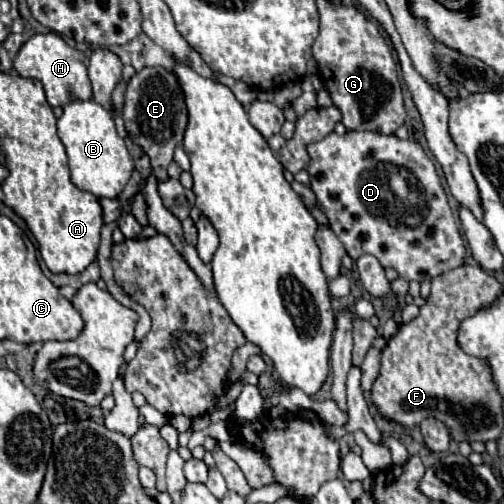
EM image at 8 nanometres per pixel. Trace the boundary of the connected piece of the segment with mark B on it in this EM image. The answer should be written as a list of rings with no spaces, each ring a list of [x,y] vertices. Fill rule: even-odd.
[[[74,100],[64,106],[64,114],[58,118],[58,136],[70,158],[72,182],[96,198],[118,198],[130,180],[134,160],[118,136],[110,112],[94,100]]]

